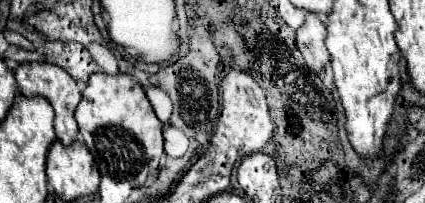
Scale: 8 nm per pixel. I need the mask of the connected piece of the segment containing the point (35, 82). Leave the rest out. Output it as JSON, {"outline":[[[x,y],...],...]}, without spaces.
{"outline":[[[28,62],[28,64],[22,64],[16,72],[16,80],[18,80],[18,88],[20,88],[20,94],[26,96],[26,98],[32,98],[32,96],[44,96],[54,112],[56,112],[56,120],[54,120],[54,126],[56,126],[56,136],[58,140],[64,144],[64,146],[70,146],[76,142],[78,138],[78,126],[76,126],[76,120],[74,120],[74,110],[76,106],[80,104],[82,100],[82,94],[78,90],[78,84],[74,78],[70,78],[66,74],[66,70],[54,66],[54,64],[48,64],[48,62]]]}

